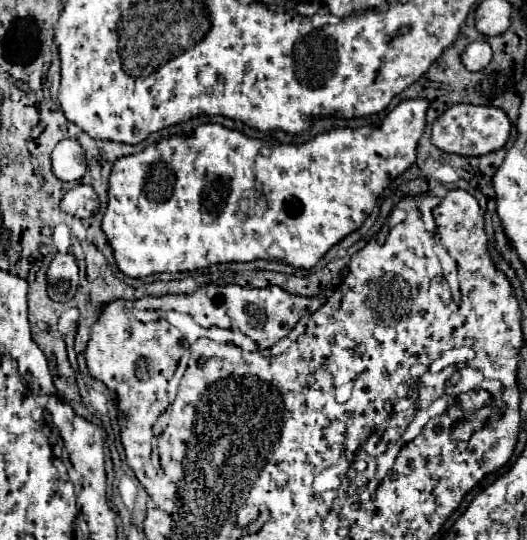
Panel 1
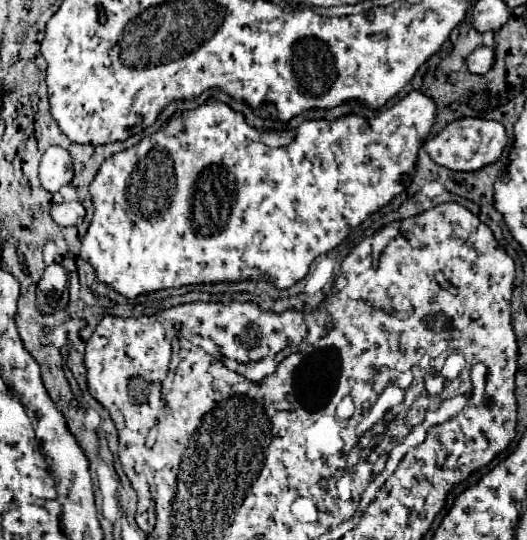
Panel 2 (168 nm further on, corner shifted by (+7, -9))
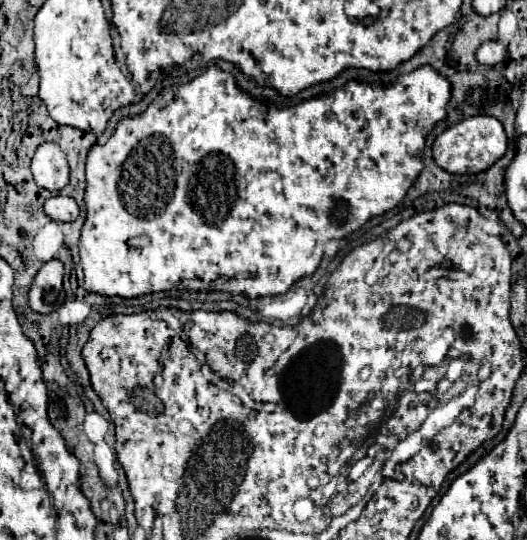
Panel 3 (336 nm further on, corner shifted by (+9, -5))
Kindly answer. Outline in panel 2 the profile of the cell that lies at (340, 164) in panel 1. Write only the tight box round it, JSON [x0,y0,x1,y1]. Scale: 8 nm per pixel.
[81,91,437,299]

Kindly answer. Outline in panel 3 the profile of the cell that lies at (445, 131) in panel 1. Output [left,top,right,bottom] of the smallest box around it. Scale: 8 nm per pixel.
[433,115,507,175]

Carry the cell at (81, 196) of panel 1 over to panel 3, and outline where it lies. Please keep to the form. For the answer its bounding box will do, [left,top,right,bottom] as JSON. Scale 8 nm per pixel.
[45,197,79,221]

